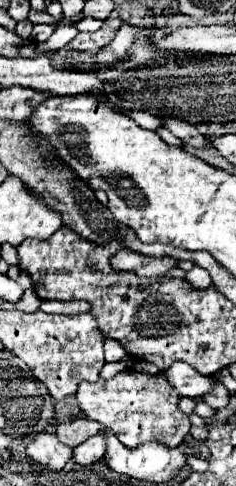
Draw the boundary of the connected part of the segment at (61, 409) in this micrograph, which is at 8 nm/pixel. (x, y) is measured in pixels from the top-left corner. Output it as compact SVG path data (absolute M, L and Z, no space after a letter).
M69 395L67 399L55 401L55 417L49 423L49 429L55 431L59 425L71 423L71 419L79 419L79 417L83 417L83 411L79 411L77 397L75 395Z

